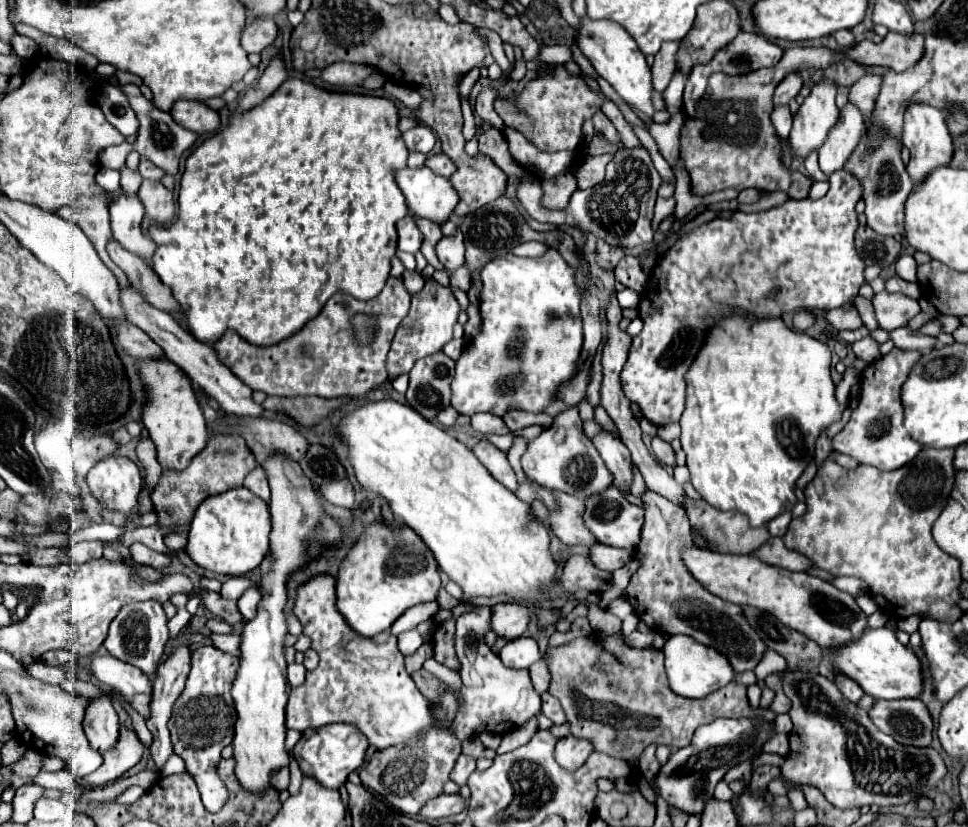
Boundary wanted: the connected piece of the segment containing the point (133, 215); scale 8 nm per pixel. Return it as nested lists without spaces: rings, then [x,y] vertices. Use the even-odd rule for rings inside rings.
[[[119,189],[115,191],[115,199],[111,201],[109,211],[111,211],[111,229],[115,239],[119,239],[125,249],[139,253],[149,263],[151,241],[141,233],[141,219],[145,215],[145,209],[139,197]]]

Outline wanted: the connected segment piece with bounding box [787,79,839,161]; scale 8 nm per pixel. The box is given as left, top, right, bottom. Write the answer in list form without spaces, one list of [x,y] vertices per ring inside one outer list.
[[[829,79],[813,85],[811,95],[803,101],[793,119],[793,129],[787,139],[793,157],[805,161],[809,153],[819,151],[819,147],[825,143],[829,131],[839,121],[835,93],[837,85]]]

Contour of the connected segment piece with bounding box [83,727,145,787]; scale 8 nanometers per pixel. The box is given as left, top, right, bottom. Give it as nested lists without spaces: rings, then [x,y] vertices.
[[[121,727],[119,745],[111,753],[103,755],[103,765],[95,773],[83,777],[83,783],[87,783],[89,787],[105,787],[109,783],[115,783],[141,761],[143,751],[145,745],[137,739],[137,735],[131,733],[131,729]]]

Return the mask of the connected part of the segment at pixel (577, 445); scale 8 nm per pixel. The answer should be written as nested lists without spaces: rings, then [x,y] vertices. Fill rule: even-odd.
[[[571,407],[559,413],[553,419],[553,425],[543,431],[537,439],[527,445],[527,451],[521,457],[521,467],[529,479],[547,489],[559,489],[563,493],[571,493],[579,499],[601,493],[611,485],[609,469],[605,467],[599,451],[591,443],[591,439],[583,433],[583,423],[577,407]]]

